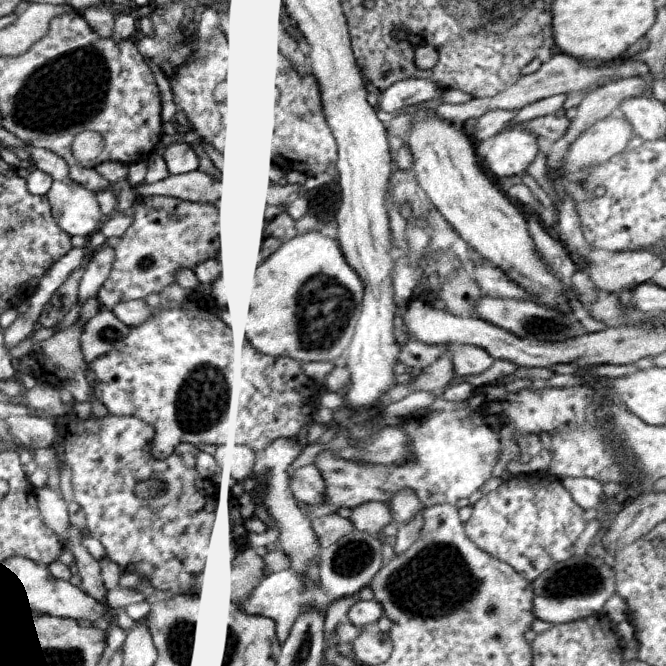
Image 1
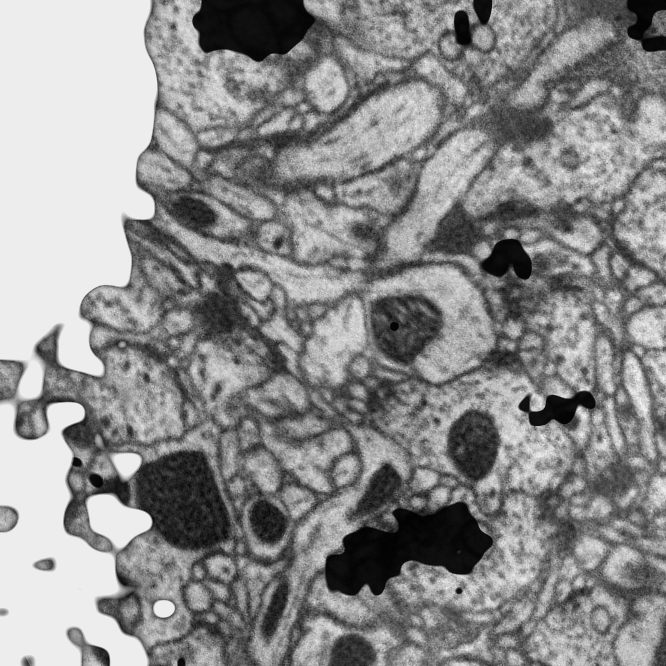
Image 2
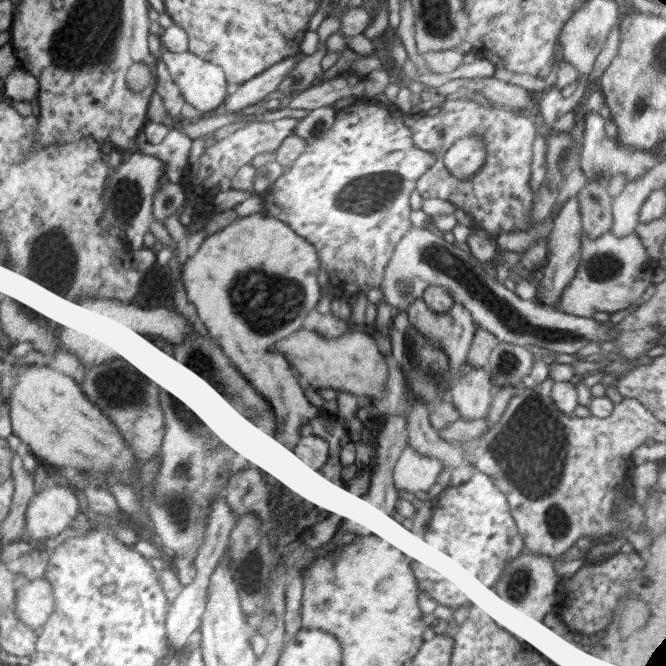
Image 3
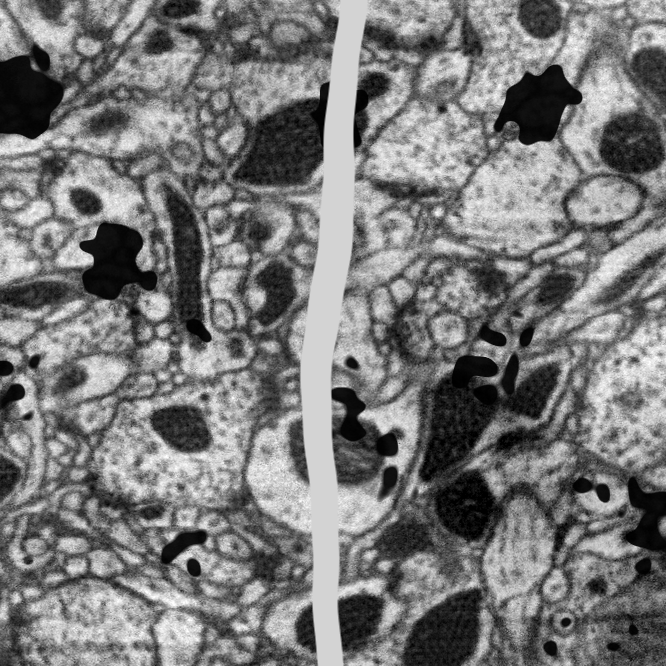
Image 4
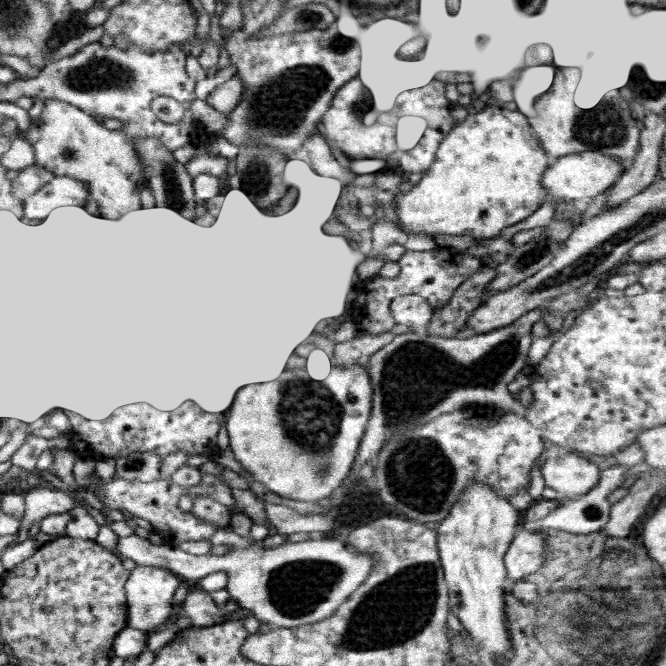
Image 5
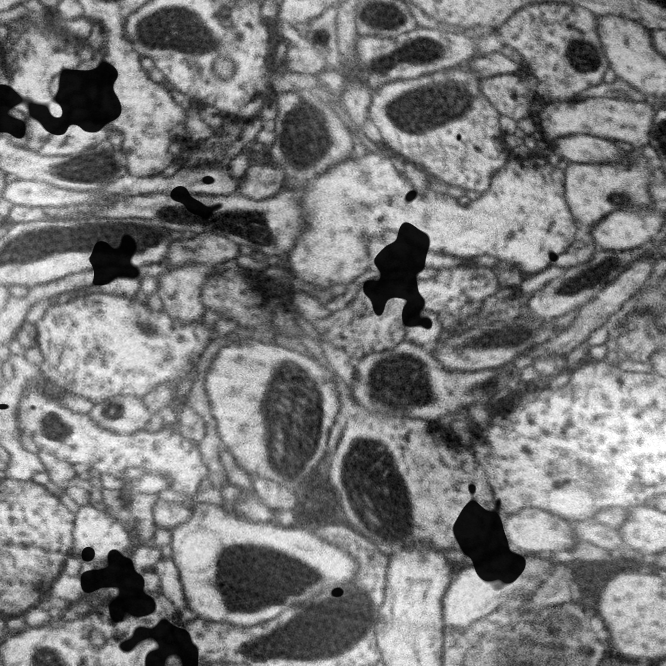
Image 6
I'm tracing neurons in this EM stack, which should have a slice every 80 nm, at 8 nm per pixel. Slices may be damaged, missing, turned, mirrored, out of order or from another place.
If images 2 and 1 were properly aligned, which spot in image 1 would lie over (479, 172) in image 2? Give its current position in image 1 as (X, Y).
(337, 144)

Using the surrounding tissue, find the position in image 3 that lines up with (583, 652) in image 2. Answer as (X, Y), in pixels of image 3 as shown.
(525, 20)

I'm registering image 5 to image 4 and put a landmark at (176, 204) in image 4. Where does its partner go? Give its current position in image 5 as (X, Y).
(161, 157)

